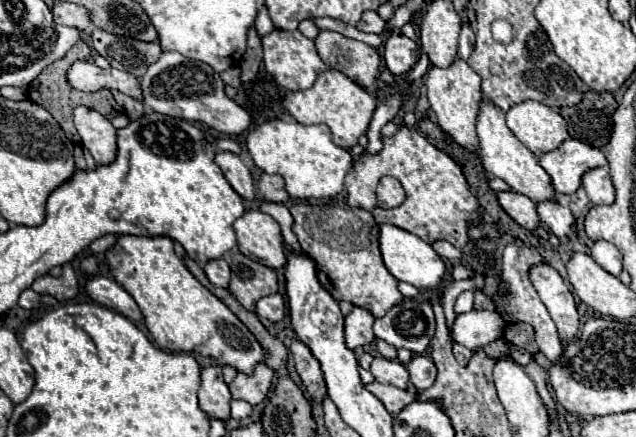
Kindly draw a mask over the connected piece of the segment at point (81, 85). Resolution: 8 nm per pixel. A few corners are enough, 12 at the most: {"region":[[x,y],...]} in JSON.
{"region":[[74,61],[66,81],[78,91],[118,89],[134,99],[138,79],[92,61]]}

